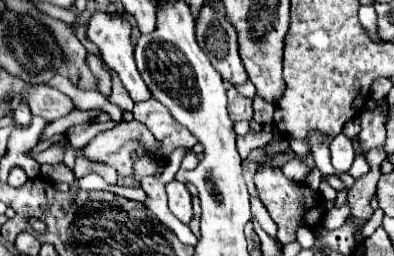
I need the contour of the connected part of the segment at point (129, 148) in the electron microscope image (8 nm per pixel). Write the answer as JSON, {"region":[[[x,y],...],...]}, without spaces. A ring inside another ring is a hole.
{"region":[[[120,123],[108,131],[98,133],[84,149],[82,155],[92,161],[112,165],[118,175],[130,177],[132,173],[132,151],[144,143],[148,151],[156,147],[150,131],[142,123]]]}

